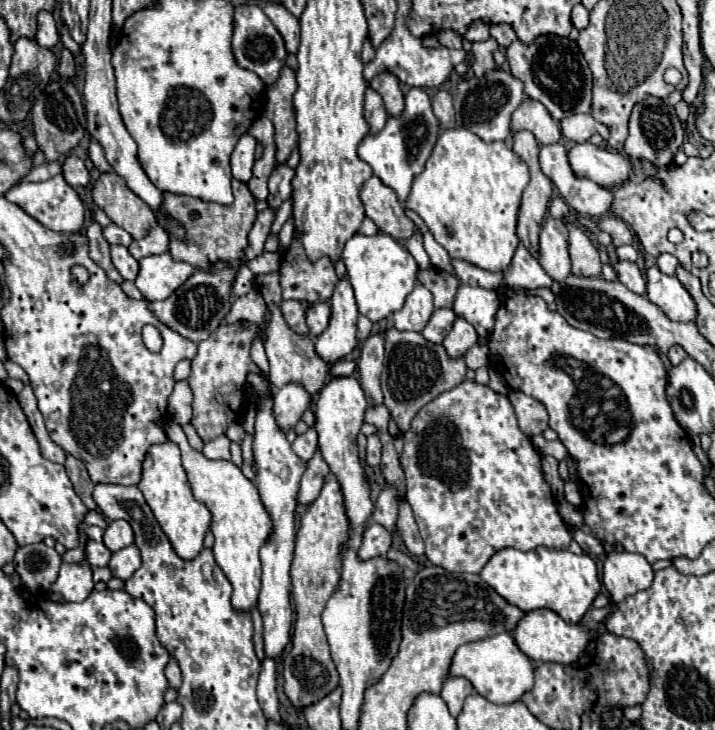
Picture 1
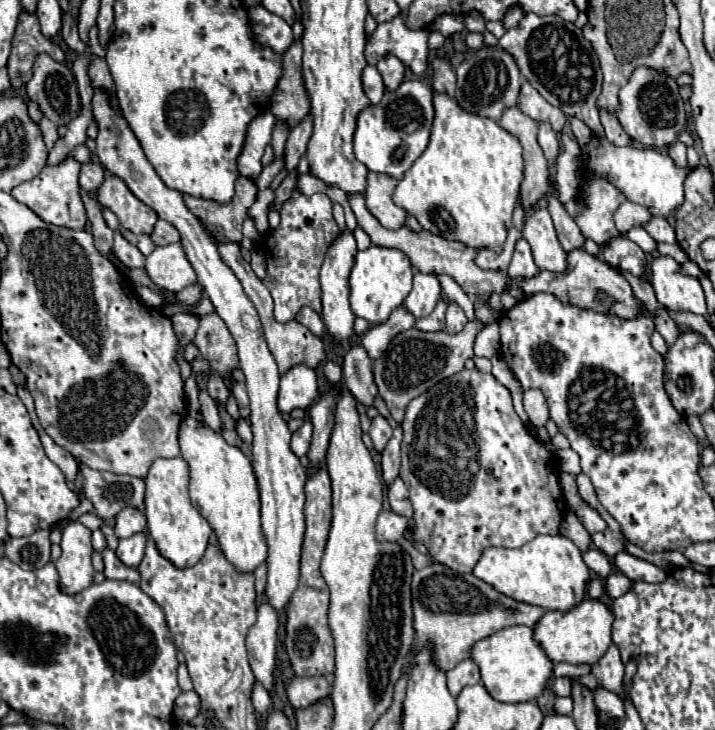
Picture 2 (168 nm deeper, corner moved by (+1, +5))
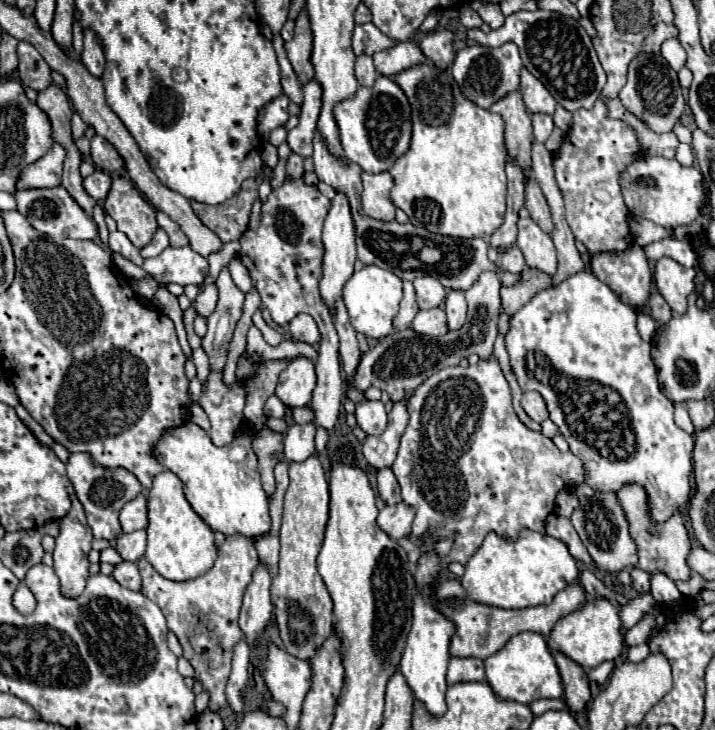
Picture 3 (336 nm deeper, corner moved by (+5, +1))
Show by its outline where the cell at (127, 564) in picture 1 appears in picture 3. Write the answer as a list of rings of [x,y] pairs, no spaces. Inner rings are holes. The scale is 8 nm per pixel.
[[[130,532],[130,534],[120,534],[116,538],[116,550],[126,562],[138,562],[144,552],[146,552],[146,532]]]

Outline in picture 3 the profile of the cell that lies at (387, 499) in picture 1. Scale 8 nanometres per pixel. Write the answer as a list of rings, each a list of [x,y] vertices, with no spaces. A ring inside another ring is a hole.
[[[400,402],[392,408],[388,414],[388,426],[380,436],[368,436],[364,440],[362,452],[368,464],[374,468],[390,468],[396,460],[398,454],[398,444],[404,434],[404,428],[408,424],[408,412],[406,412],[406,402]]]

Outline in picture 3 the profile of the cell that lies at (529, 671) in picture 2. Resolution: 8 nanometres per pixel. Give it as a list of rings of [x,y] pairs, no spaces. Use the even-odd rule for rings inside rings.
[[[536,632],[514,634],[496,654],[484,660],[484,668],[486,668],[486,682],[492,686],[494,694],[500,700],[530,704],[538,698],[562,698],[562,680],[554,656],[548,650],[542,634]]]

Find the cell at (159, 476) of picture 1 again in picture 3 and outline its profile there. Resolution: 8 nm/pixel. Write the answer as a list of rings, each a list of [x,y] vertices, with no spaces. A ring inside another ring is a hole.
[[[160,472],[148,492],[148,548],[144,558],[168,580],[190,580],[212,568],[216,558],[214,534],[210,526],[192,510],[182,492],[182,480],[170,472]]]

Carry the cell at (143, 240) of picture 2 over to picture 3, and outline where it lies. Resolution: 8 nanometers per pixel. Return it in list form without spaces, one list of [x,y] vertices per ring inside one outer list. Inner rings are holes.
[[[158,228],[158,232],[156,232],[156,234],[154,234],[154,238],[152,238],[152,242],[150,242],[150,244],[146,244],[144,248],[140,248],[140,256],[142,256],[142,258],[158,256],[166,246],[168,246],[168,236],[166,236],[166,232],[164,232],[164,230],[160,230],[160,228]]]

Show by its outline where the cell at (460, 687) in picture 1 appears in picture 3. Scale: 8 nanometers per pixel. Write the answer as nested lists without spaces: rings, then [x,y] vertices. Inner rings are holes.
[[[450,658],[446,680],[450,686],[458,682],[482,682],[484,664],[478,658]]]

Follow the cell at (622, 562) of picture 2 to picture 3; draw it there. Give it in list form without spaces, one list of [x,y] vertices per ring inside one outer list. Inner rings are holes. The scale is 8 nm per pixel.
[[[652,572],[652,574],[650,574],[650,582],[652,582],[650,594],[652,594],[654,600],[660,602],[660,604],[662,604],[664,600],[676,600],[676,596],[682,596],[682,594],[678,592],[676,584],[674,584],[668,576],[664,576],[662,572]]]

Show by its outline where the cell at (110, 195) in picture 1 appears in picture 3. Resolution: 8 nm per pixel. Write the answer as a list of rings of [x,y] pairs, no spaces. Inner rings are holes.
[[[114,176],[112,188],[104,200],[104,210],[118,224],[136,248],[146,246],[158,230],[156,208],[144,200],[132,180],[126,176]]]

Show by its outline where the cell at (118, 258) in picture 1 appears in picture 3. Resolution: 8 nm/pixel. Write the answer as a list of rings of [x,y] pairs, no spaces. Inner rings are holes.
[[[118,230],[110,232],[110,250],[116,252],[116,254],[122,254],[130,262],[134,262],[136,266],[142,266],[142,262],[144,262],[142,256],[140,256],[140,252],[138,252],[138,248],[128,240],[126,234],[122,234]]]

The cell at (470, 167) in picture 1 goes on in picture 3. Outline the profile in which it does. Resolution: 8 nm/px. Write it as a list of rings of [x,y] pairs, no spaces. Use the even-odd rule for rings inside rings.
[[[432,64],[412,66],[396,76],[396,84],[404,90],[412,104],[412,144],[410,150],[390,168],[394,188],[390,200],[404,210],[412,224],[422,226],[434,234],[452,238],[486,238],[492,236],[506,212],[506,146],[504,120],[488,110],[476,108],[470,100],[460,96],[460,88],[450,72],[440,72]]]

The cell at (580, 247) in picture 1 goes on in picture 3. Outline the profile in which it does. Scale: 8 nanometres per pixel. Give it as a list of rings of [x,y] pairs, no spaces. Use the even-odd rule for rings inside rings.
[[[528,180],[526,184],[526,208],[530,210],[532,220],[544,230],[544,232],[552,232],[554,230],[554,222],[552,222],[552,214],[548,208],[548,202],[540,190],[540,186],[534,180]]]

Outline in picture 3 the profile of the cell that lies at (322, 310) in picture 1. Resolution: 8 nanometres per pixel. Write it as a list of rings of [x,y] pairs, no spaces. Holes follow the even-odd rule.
[[[298,314],[290,320],[288,324],[294,340],[300,340],[300,342],[306,342],[306,344],[318,344],[320,342],[320,332],[318,332],[318,326],[316,322],[312,320],[312,316],[308,314]]]

